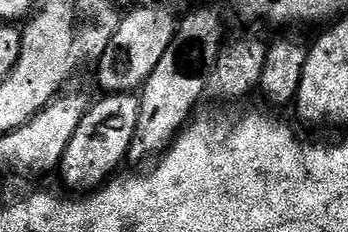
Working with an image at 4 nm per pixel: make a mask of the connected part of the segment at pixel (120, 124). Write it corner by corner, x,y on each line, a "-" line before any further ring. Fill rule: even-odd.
109,93
101,96
103,99
99,103
95,102
90,110
86,112
84,121
80,121
79,128
76,129
72,141
68,141
68,149
64,149
64,157
60,164
62,179
71,187
74,193
93,193
107,182
119,170
118,166
127,162
132,145
132,137
136,137
136,123
140,121
141,98
134,93
123,93
121,95
111,95

